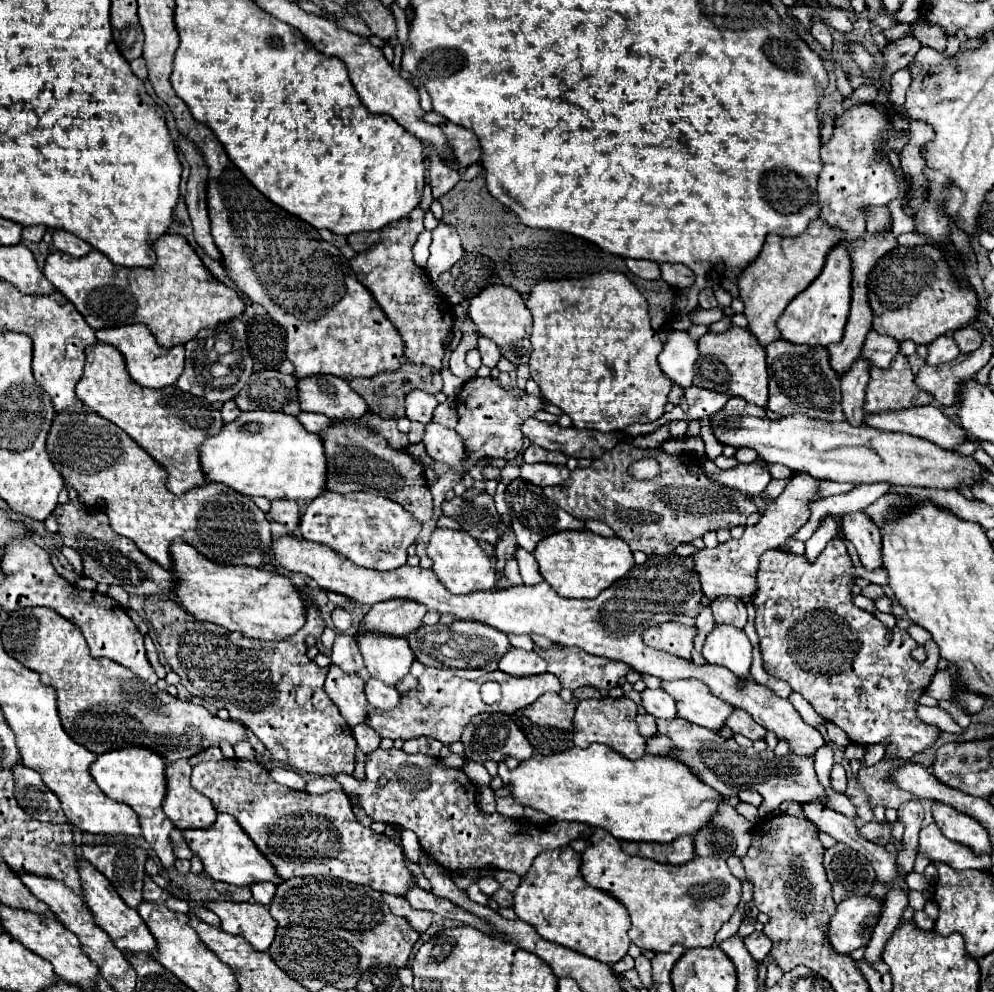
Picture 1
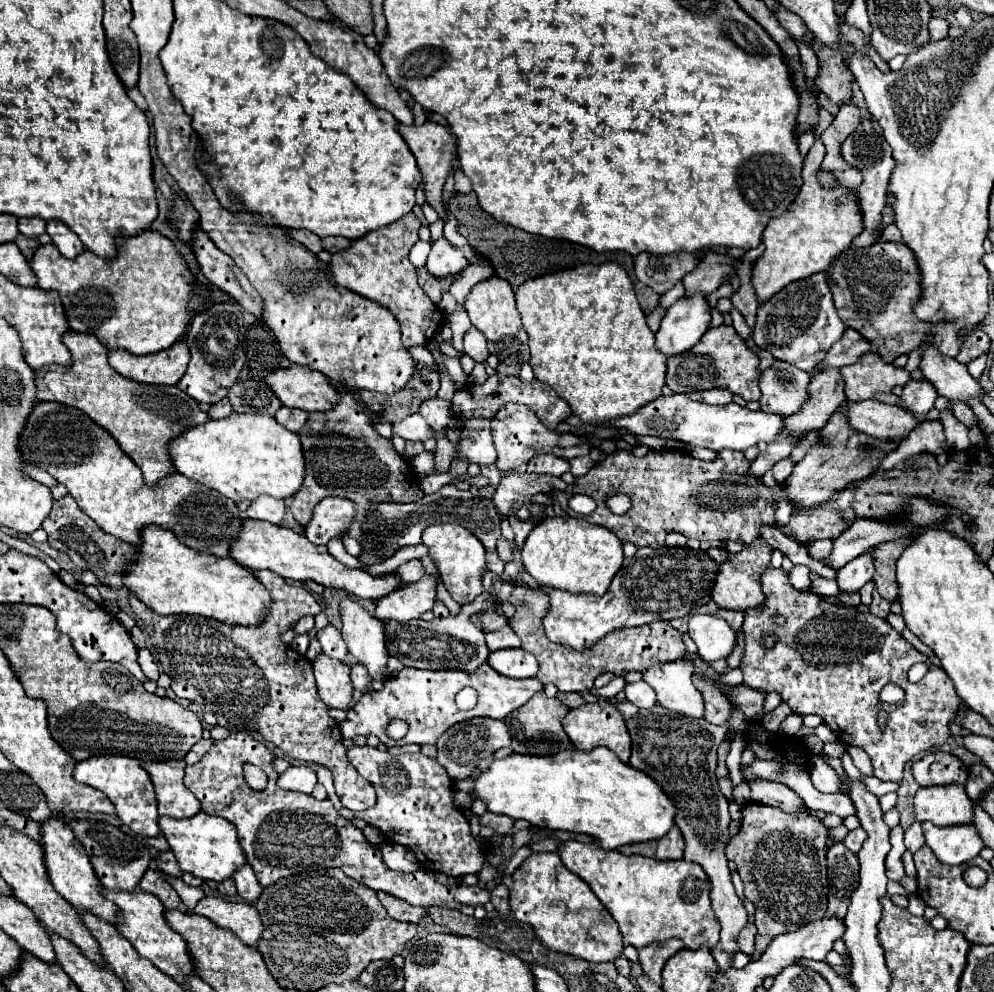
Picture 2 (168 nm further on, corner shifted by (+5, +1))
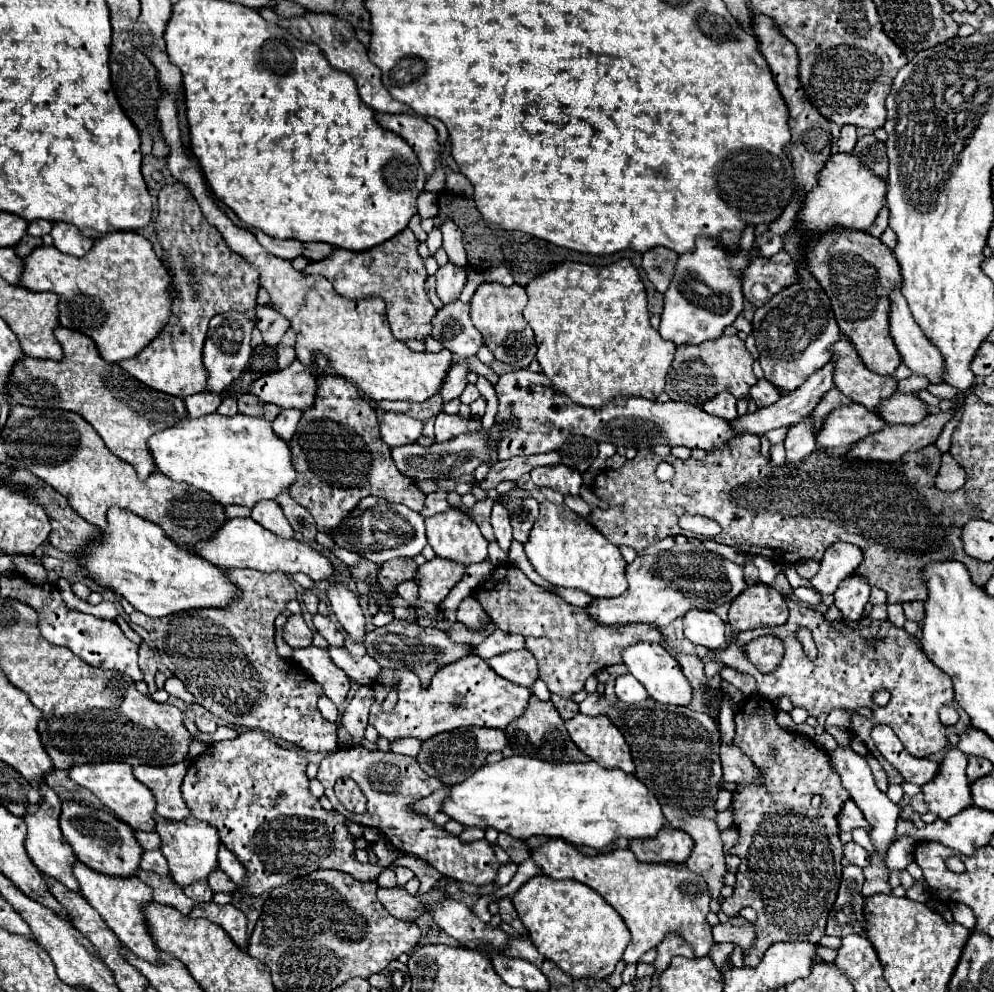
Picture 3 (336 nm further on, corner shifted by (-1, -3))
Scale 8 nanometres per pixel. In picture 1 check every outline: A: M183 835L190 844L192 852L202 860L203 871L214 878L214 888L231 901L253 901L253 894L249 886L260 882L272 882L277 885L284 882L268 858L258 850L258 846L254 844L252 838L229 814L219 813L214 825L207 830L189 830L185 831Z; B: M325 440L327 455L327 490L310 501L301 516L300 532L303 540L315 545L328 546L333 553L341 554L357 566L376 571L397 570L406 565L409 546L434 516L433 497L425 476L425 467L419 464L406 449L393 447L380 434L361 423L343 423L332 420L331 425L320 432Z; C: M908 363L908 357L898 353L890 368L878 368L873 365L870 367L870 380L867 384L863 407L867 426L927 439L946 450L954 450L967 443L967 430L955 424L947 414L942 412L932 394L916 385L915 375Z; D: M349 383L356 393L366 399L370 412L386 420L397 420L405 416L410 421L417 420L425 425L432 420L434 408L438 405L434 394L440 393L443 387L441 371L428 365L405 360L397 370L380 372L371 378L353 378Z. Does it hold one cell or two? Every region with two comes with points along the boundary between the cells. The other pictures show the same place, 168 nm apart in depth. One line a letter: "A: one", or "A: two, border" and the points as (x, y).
A: two, border (215, 881), (218, 880), (248, 887)
B: two, border (327, 489), (339, 492), (366, 491), (387, 497), (397, 501), (423, 523)
C: two, border (934, 403), (905, 409), (868, 412), (866, 414)
D: two, border (433, 395), (423, 389), (411, 389), (403, 397), (405, 415)

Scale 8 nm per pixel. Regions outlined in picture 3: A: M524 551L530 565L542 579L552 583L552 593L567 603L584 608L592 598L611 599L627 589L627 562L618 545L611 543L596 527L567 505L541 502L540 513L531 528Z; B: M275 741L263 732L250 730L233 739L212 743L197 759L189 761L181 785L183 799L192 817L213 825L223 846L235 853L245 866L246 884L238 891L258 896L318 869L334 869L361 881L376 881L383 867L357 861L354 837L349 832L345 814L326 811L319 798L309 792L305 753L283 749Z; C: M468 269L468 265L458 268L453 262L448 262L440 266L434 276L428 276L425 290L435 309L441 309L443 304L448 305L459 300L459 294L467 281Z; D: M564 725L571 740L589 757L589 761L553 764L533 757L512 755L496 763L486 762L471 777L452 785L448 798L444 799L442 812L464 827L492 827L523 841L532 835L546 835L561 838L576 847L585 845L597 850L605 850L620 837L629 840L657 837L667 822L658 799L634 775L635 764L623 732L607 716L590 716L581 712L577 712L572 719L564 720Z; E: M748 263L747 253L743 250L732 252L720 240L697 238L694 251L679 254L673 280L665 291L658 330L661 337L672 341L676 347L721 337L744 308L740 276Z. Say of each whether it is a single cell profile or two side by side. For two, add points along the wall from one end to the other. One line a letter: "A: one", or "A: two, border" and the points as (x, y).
A: two, border (555, 586), (579, 589), (592, 597)
B: one
C: two, border (434, 275), (436, 294), (444, 303)
D: two, border (589, 760), (592, 759), (607, 768), (618, 767), (633, 774)
E: one

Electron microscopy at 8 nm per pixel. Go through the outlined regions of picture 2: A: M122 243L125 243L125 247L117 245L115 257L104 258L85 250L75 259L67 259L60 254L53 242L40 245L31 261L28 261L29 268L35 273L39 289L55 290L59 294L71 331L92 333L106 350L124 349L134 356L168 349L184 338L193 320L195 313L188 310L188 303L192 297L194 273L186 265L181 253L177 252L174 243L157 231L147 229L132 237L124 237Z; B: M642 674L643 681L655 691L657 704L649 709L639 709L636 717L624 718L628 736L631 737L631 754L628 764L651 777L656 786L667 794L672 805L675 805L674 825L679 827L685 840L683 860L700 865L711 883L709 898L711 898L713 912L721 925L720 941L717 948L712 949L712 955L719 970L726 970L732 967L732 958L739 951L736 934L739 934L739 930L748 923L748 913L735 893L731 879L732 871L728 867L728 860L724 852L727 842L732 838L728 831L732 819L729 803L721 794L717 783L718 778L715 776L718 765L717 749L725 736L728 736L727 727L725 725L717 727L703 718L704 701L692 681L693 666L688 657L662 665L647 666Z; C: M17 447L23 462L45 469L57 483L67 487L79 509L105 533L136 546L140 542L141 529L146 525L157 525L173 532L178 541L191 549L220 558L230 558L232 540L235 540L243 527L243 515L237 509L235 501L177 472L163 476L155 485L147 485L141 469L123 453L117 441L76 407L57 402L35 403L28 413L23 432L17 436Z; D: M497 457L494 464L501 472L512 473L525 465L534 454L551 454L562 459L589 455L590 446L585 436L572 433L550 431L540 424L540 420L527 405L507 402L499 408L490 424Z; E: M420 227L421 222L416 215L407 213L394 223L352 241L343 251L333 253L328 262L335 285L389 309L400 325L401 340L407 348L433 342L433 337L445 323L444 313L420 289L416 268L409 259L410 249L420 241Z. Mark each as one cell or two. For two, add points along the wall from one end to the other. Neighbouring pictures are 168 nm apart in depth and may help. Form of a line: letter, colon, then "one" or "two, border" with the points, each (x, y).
A: one
B: two, border (657, 704), (672, 711), (702, 718)
C: one
D: one
E: one

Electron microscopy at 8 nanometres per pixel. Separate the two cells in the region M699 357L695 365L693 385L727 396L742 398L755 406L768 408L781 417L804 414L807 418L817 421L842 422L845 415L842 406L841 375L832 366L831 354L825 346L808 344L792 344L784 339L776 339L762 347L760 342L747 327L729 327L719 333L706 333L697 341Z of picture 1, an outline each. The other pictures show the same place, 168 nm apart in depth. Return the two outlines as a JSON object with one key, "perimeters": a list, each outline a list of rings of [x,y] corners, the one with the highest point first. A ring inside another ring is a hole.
{"perimeters":[[[[729,327],[719,333],[706,333],[697,341],[699,357],[693,385],[727,396],[742,398],[755,406],[766,406],[769,398],[769,374],[765,347],[747,327]]],[[[776,339],[765,346],[769,374],[769,398],[766,408],[781,417],[804,414],[817,421],[842,422],[845,415],[842,406],[841,375],[832,366],[831,354],[825,346],[792,344]]]]}

